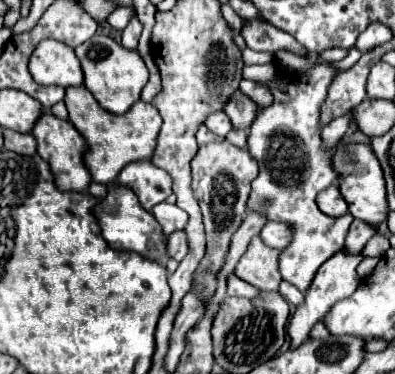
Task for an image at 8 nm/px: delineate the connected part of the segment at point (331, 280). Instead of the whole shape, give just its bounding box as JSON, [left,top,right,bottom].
[288,250,364,348]

